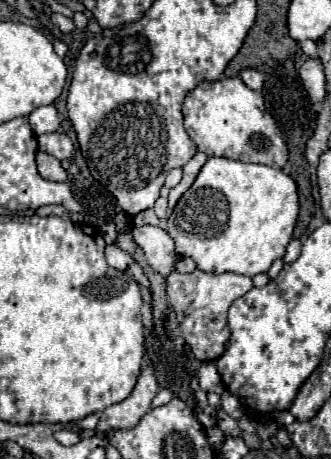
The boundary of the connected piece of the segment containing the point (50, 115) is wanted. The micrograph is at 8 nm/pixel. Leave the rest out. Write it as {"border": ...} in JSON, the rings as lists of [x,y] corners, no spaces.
{"border":[[[52,104],[36,108],[30,114],[30,126],[32,126],[32,130],[34,130],[36,136],[48,134],[48,132],[56,132],[60,128],[60,120],[58,120],[56,108]]]}

